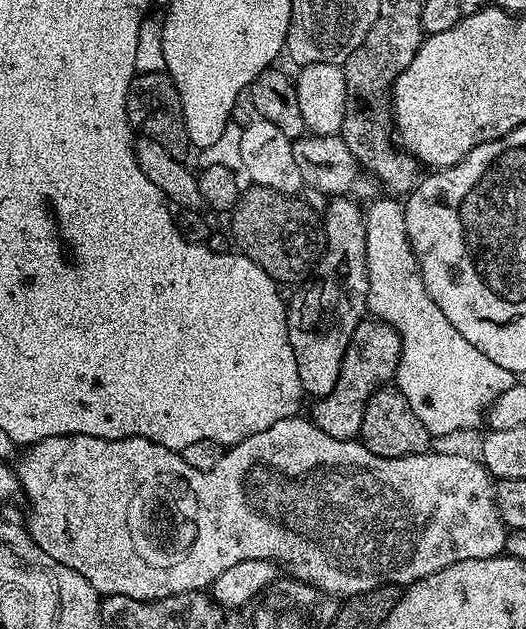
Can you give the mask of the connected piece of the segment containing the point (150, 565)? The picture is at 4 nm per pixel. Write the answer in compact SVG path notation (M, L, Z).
M292 414L283 420L275 420L272 426L259 428L256 434L243 436L240 443L223 451L212 470L196 470L184 462L181 451L165 448L143 436L125 436L113 440L72 434L44 438L39 444L31 444L16 463L16 475L21 491L24 496L26 492L26 500L30 503L28 531L34 540L34 548L45 559L84 574L84 578L88 578L88 582L92 582L100 594L127 596L137 600L159 600L185 592L201 592L209 589L214 580L220 578L220 574L224 574L230 566L248 559L266 559L284 566L290 564L289 575L293 579L302 580L335 598L345 598L367 592L381 584L409 586L415 580L428 578L428 574L436 574L436 570L444 570L444 566L452 566L456 562L503 555L505 548L502 547L506 544L508 529L494 504L492 477L475 457L474 461L470 456L431 450L404 458L384 458L369 452L357 439L331 438L329 434L324 434L324 430L317 428L313 419L301 420L300 417Z

